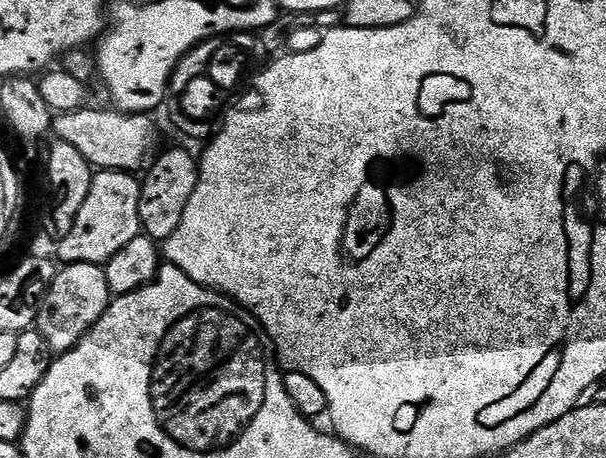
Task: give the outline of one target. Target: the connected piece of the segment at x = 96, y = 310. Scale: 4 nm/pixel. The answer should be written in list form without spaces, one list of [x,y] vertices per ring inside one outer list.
[[[92,263],[63,264],[50,283],[50,290],[46,293],[42,306],[38,308],[37,331],[44,335],[55,354],[67,353],[82,342],[82,338],[104,315],[111,300],[112,294],[103,266]]]

